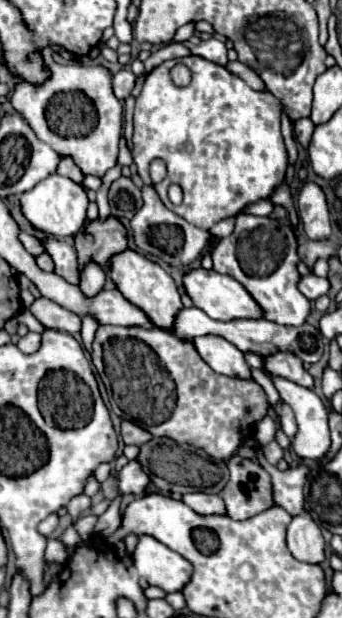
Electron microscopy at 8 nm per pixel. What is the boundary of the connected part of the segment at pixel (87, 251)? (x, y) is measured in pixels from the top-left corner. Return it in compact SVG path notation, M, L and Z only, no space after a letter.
M113 215L103 221L95 219L87 223L81 233L75 235L75 247L81 267L87 261L107 265L113 253L121 253L123 249L127 249L127 229Z

